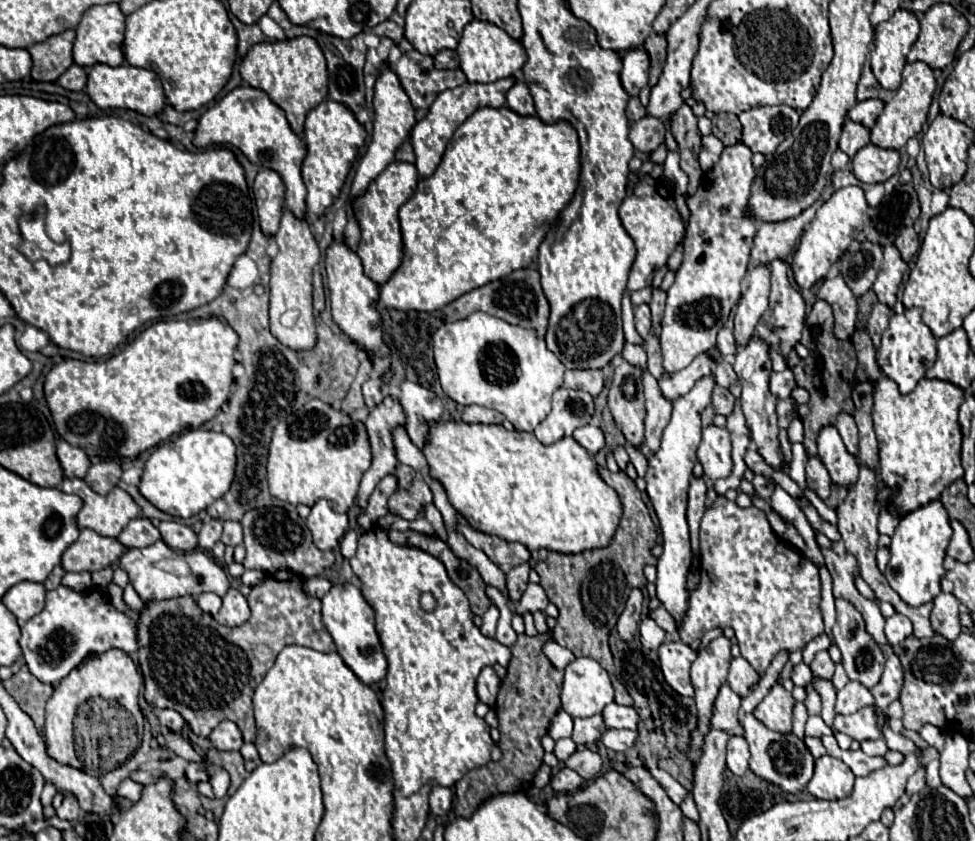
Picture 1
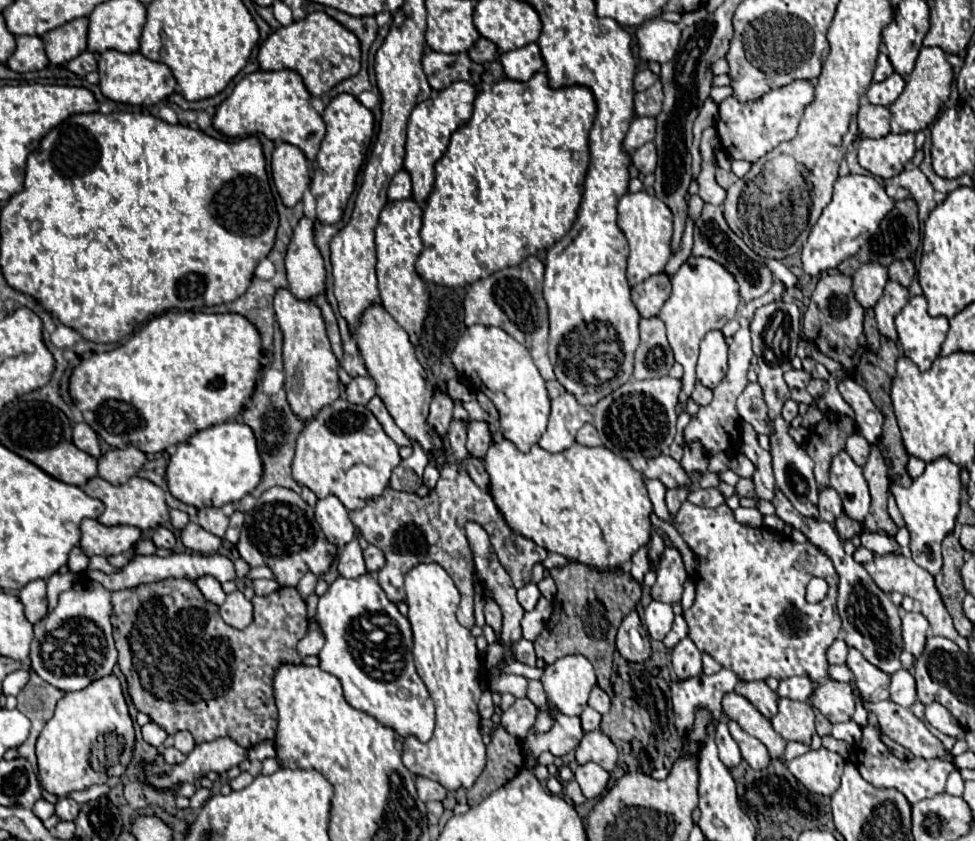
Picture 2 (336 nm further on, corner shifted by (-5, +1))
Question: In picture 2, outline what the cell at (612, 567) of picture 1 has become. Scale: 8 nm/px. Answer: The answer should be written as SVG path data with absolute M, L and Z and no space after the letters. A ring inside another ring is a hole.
M566 563L564 567L550 569L550 575L556 581L558 593L554 597L552 617L548 619L544 631L534 641L536 655L546 663L554 663L562 655L580 653L594 665L598 675L598 687L608 691L612 655L616 651L614 645L616 629L622 623L628 609L632 611L640 601L642 585L622 569L600 571L582 563Z

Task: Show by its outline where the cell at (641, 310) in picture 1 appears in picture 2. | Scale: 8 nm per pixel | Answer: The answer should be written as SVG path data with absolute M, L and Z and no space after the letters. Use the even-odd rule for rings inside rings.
M664 273L646 279L642 285L632 287L632 301L644 319L656 317L668 297L670 297L670 277Z

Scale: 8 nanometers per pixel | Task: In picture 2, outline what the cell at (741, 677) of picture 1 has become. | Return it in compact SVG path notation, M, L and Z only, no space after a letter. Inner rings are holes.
M740 681L736 693L746 697L766 719L776 713L778 695L766 685L766 681Z

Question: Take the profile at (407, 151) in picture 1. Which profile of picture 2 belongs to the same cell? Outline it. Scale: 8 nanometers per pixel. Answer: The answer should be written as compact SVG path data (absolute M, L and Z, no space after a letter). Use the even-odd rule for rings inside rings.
M400 169L388 187L388 199L398 201L398 199L408 199L408 197L412 197L410 173L406 169Z

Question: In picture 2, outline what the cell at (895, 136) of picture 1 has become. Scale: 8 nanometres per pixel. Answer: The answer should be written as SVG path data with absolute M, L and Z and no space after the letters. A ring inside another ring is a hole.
M922 47L914 71L906 77L906 87L902 95L890 105L892 113L892 133L916 133L924 131L938 115L942 105L948 101L952 85L952 67L946 61L946 55L938 47Z

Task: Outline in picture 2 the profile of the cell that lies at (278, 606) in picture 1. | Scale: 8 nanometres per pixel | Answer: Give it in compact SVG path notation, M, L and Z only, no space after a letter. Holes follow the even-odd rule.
M158 581L158 583L148 583L148 585L138 585L132 589L120 589L112 593L112 605L114 605L114 617L112 617L112 625L114 625L114 639L116 639L116 649L118 649L118 665L122 669L122 673L126 675L128 687L130 687L130 695L134 701L134 707L146 715L150 715L150 719L154 723L158 723L162 729L166 729L168 733L176 733L176 731L190 731L196 743L204 743L204 741L212 741L216 737L232 737L238 745L242 745L244 749L250 749L262 741L274 739L276 733L276 723L278 723L278 715L276 715L276 705L274 705L274 697L272 697L272 675L274 669L282 663L282 661L294 661L294 663L304 663L304 665L318 665L318 657L302 657L296 651L298 641L308 633L308 615L306 615L306 603L300 597L300 593L294 587L280 587L278 591L266 595L266 597L254 597L254 621L252 625L248 625L246 629L234 629L230 625L226 625L218 613L218 605L210 603L204 599L204 595L200 593L200 589L196 587L196 583L192 581Z

